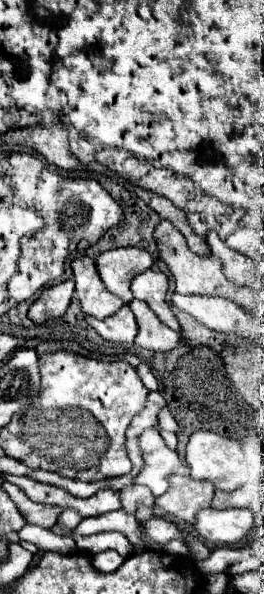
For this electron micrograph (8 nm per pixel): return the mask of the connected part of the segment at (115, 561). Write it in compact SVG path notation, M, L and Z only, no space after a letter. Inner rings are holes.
M106 550L102 554L96 554L92 557L92 565L98 568L98 571L104 573L111 573L124 562L124 558L118 556L116 550Z

